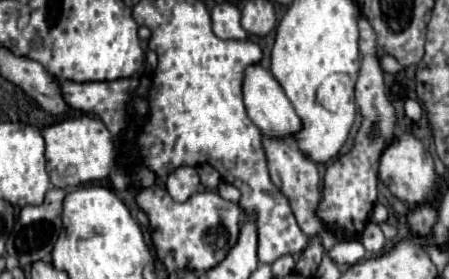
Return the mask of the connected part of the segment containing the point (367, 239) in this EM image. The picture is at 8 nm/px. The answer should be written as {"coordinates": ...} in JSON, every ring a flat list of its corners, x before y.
{"coordinates":[[369,221,369,225,365,225,365,229,361,231,361,235,357,237,361,241,361,245,369,251,369,253,381,253,383,245,385,245,385,237,379,229,377,223]]}

